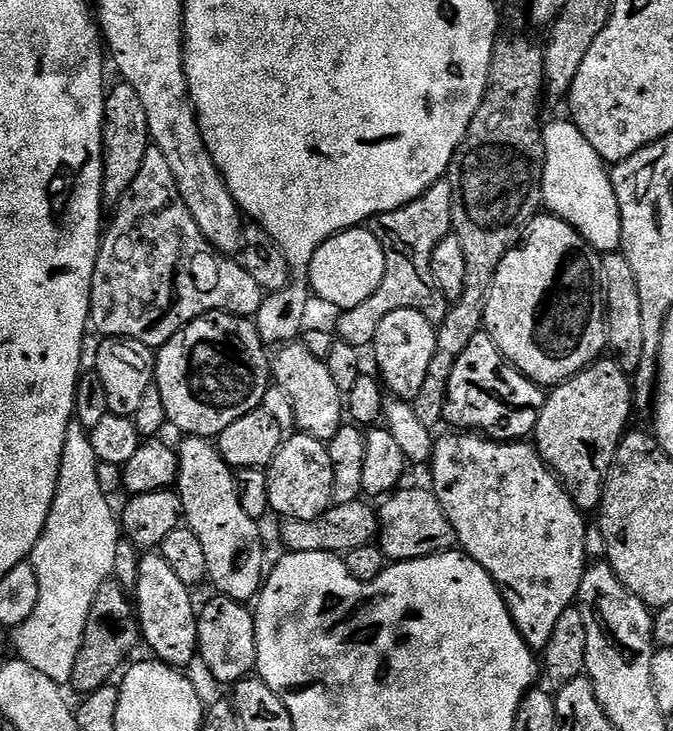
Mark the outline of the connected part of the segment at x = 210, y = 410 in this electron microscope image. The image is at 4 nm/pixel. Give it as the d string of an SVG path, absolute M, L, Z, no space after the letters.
M208 312L178 330L178 334L174 334L174 338L170 338L170 342L163 344L155 353L154 387L158 394L162 394L169 425L184 432L180 434L185 437L219 438L230 422L238 422L242 414L250 414L263 405L272 380L272 365L269 349L260 337L260 328L252 323L251 319L232 316L228 312Z

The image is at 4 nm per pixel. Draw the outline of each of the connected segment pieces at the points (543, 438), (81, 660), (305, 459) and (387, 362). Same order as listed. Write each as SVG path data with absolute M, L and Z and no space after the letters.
M611 358L597 360L547 393L534 433L534 447L585 514L599 509L632 408L633 381Z
M108 579L98 586L98 594L94 594L94 606L90 606L90 618L86 622L82 646L74 662L70 688L79 694L87 694L109 683L112 675L125 667L124 659L135 650L136 640L138 644L140 639L133 597L115 579Z
M301 431L295 435L285 439L266 469L269 509L284 520L309 520L318 518L333 505L334 462L330 462L330 450L325 441Z
M394 310L394 314L386 314L386 318L382 318L382 322L376 327L374 349L376 348L376 364L380 367L379 379L391 395L410 402L418 394L418 390L422 390L422 382L426 382L426 370L430 370L430 361L434 359L436 330L437 325L418 314L418 310Z

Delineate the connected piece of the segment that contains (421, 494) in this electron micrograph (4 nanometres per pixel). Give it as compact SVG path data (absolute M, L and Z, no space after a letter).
M401 487L381 504L384 505L378 508L378 543L389 561L421 560L427 556L437 556L439 552L449 551L457 543L454 526L450 526L450 518L446 518L446 510L442 510L431 487Z

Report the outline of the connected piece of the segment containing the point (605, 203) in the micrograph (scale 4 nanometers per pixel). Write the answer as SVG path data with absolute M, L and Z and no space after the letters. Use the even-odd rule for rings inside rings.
M571 119L545 123L544 133L544 173L542 174L542 204L551 215L565 220L575 228L581 238L591 248L603 254L620 248L622 238L622 218L618 210L618 198L606 162L582 138L582 130ZM605 168L605 169L604 169Z

